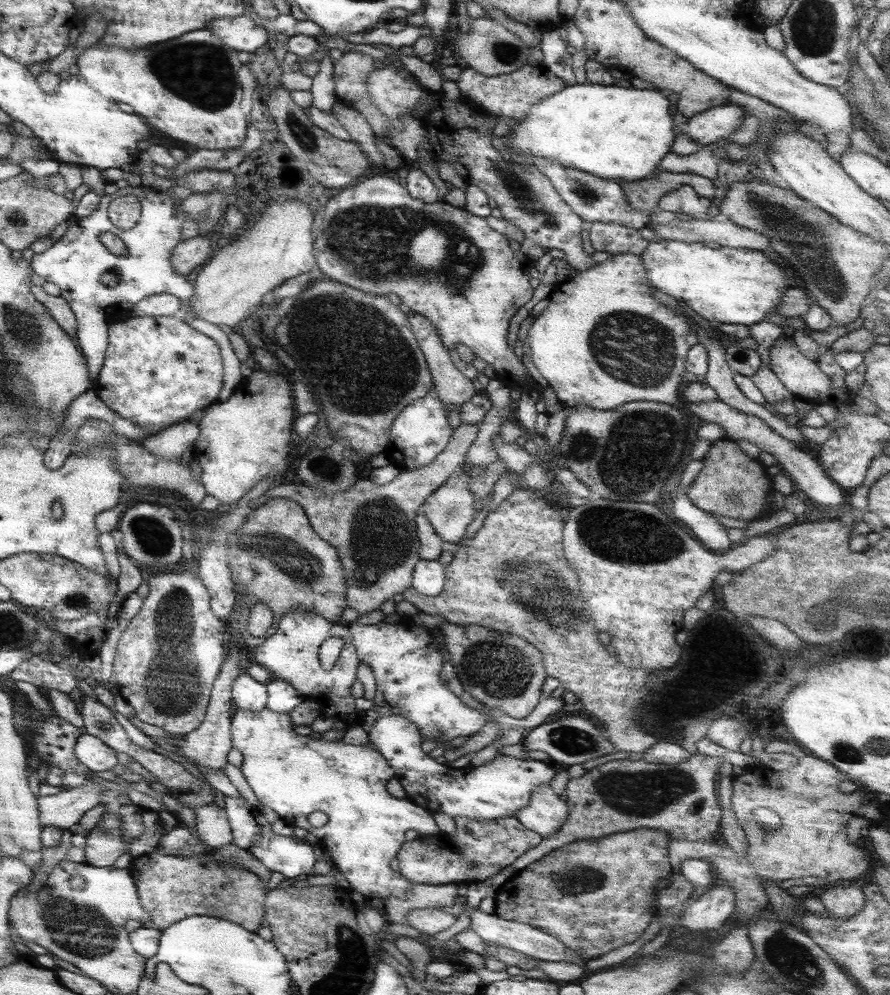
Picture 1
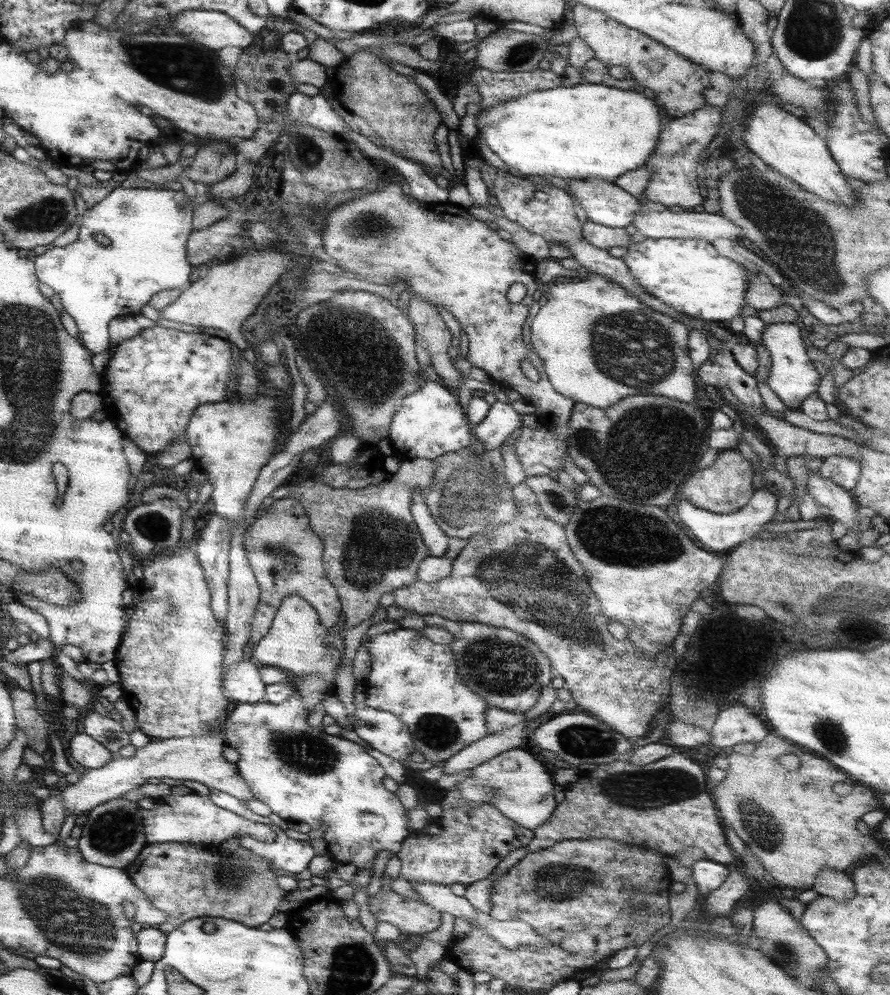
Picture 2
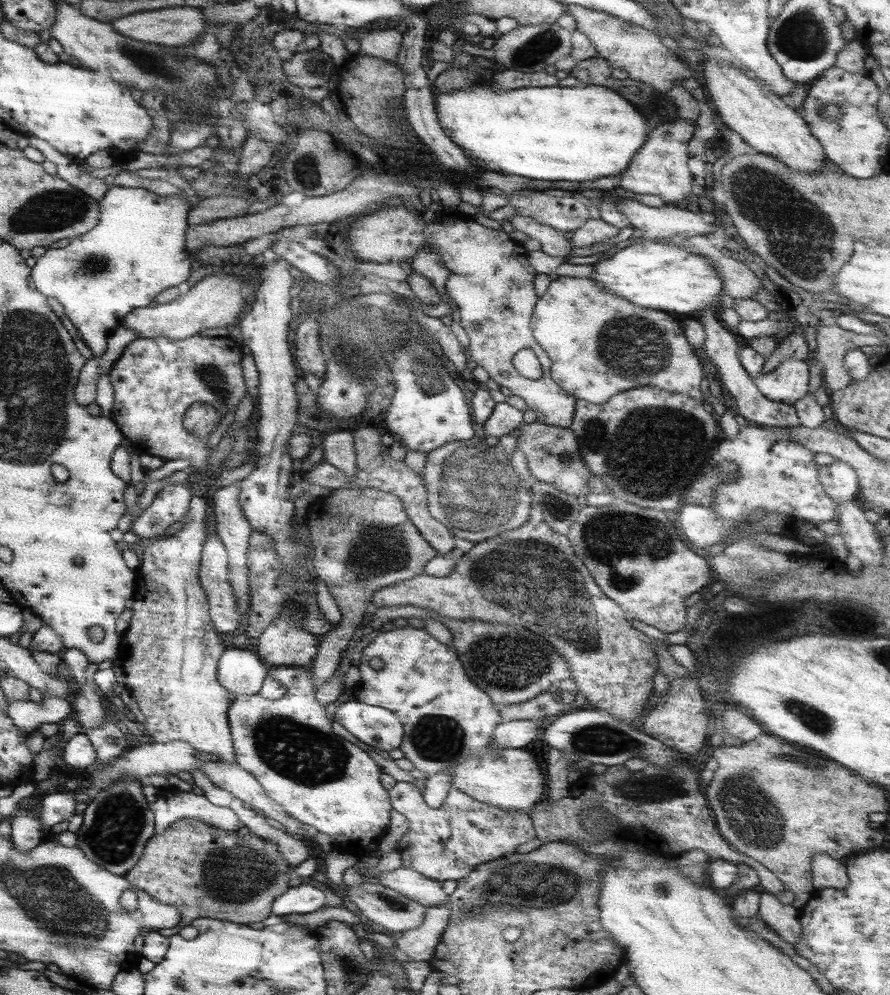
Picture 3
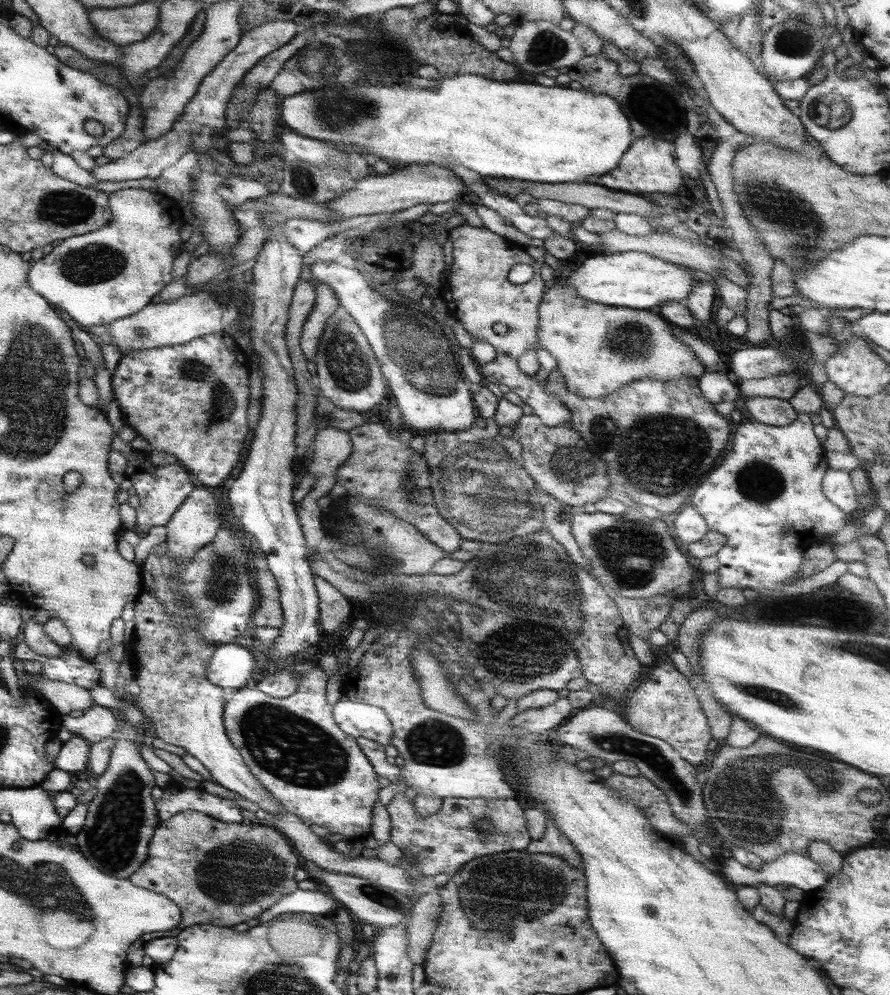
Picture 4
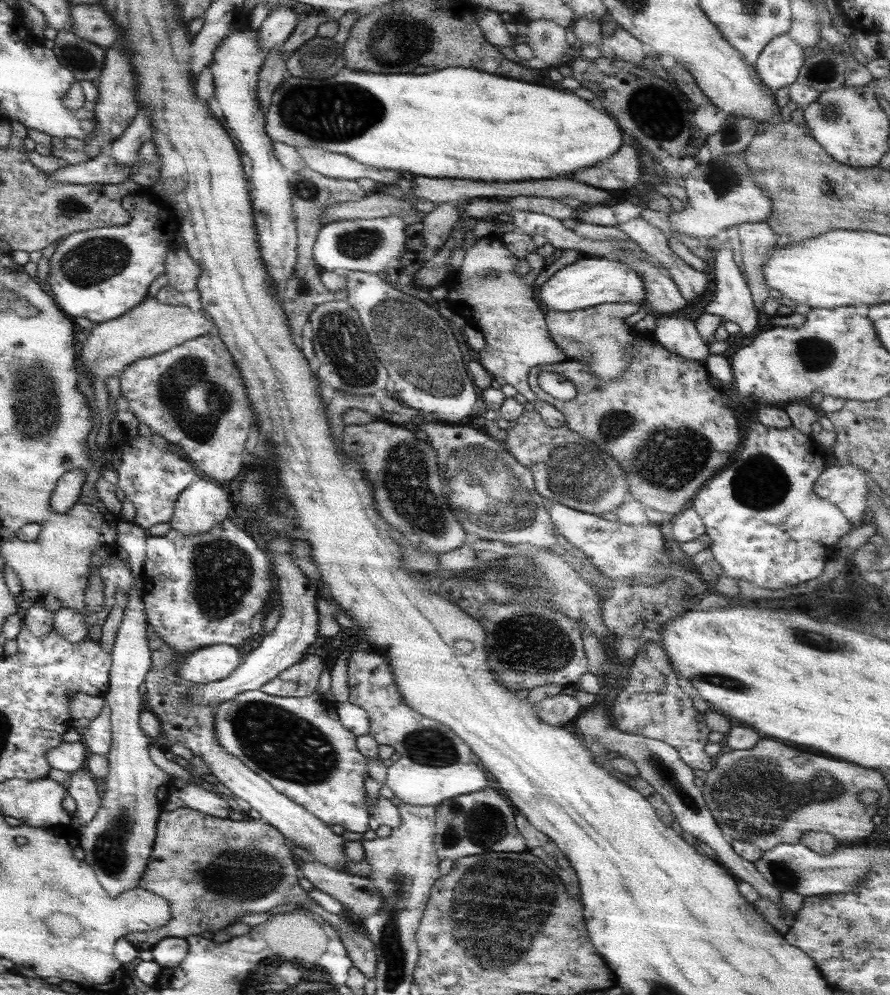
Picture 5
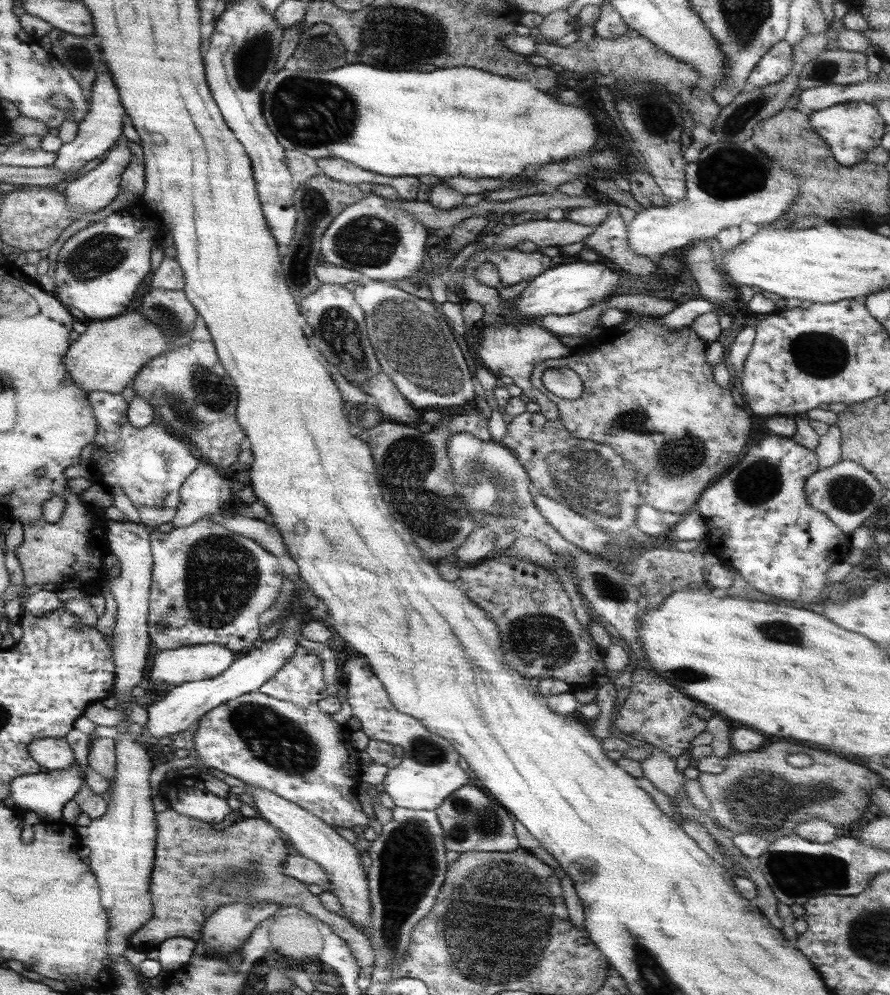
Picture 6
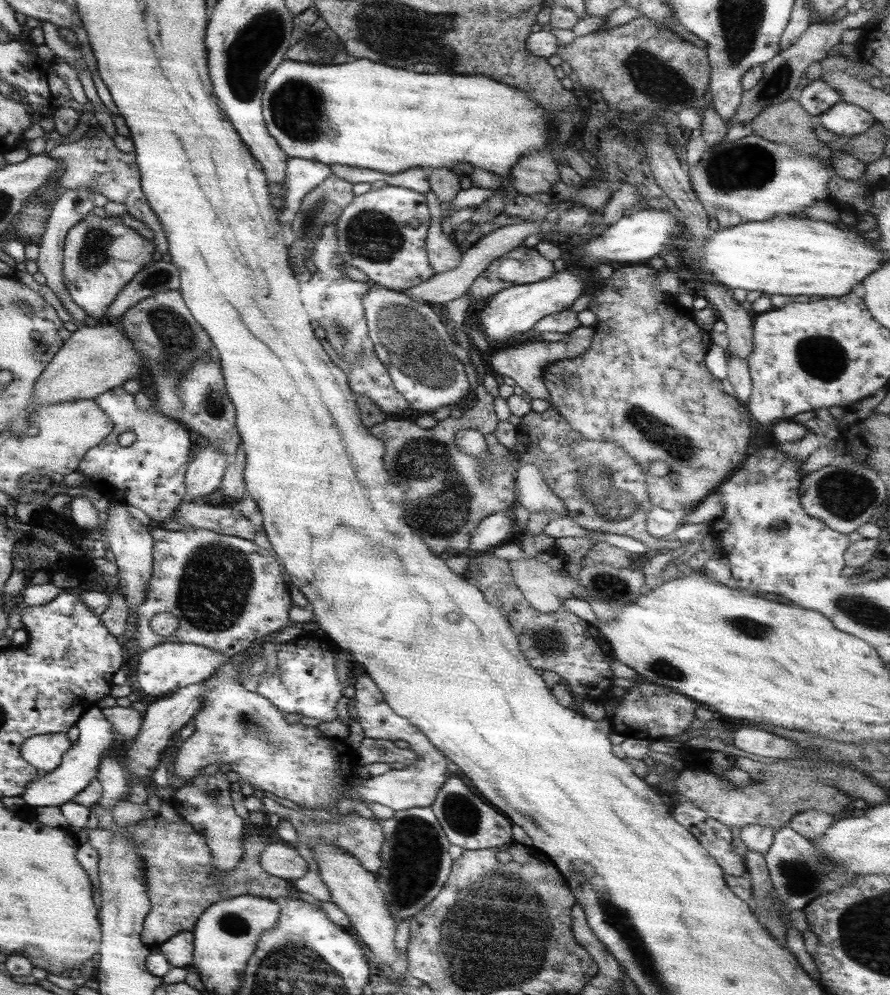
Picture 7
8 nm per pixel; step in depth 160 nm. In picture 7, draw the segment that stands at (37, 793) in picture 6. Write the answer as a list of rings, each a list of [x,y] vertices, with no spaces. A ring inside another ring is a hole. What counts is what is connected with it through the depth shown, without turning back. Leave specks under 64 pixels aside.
[[[90,706],[76,720],[74,724],[78,728],[77,741],[64,752],[57,768],[46,772],[41,778],[30,780],[20,794],[24,805],[29,807],[57,806],[69,802],[76,794],[79,794],[95,776],[100,756],[112,751],[112,743],[119,739],[111,728],[110,722],[101,715],[101,709]]]

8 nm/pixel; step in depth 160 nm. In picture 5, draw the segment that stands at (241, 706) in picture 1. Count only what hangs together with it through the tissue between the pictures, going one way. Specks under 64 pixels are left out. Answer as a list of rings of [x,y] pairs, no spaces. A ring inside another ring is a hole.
[[[214,644],[187,653],[176,676],[195,684],[207,684],[223,680],[236,670],[240,662],[241,654],[235,647]]]

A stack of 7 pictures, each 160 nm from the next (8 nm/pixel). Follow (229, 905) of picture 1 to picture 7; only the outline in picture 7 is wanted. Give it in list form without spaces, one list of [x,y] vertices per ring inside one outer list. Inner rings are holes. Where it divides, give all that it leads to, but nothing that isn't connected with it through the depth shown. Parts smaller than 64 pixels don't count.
[[[160,816],[141,819],[131,826],[129,834],[136,855],[142,860],[150,902],[150,911],[144,918],[140,932],[141,943],[147,946],[161,945],[179,932],[193,932],[201,913],[217,900],[249,895],[280,902],[285,898],[298,897],[297,889],[290,881],[262,869],[260,854],[269,840],[257,826],[244,831],[240,844],[241,856],[235,868],[225,872],[212,867],[212,856],[204,838],[184,820],[169,822]]]

